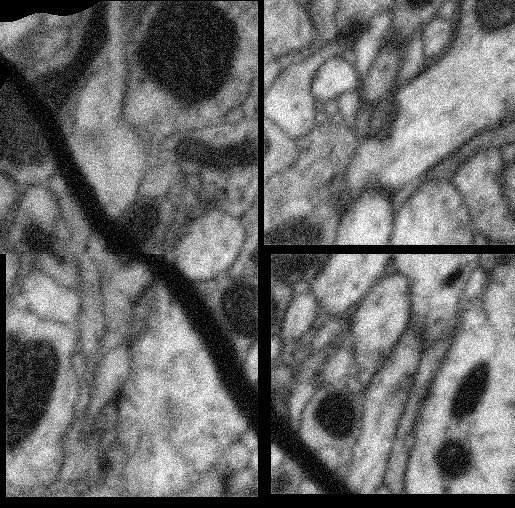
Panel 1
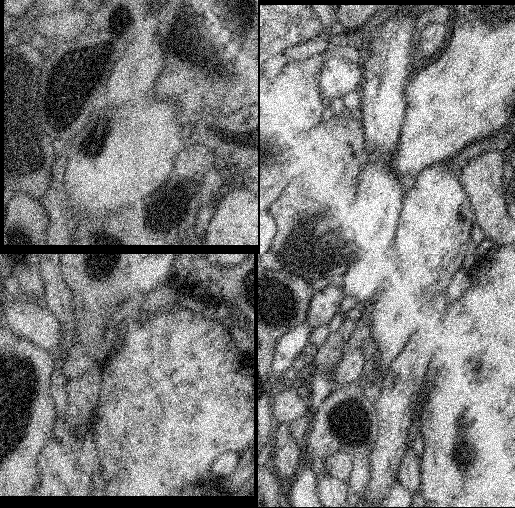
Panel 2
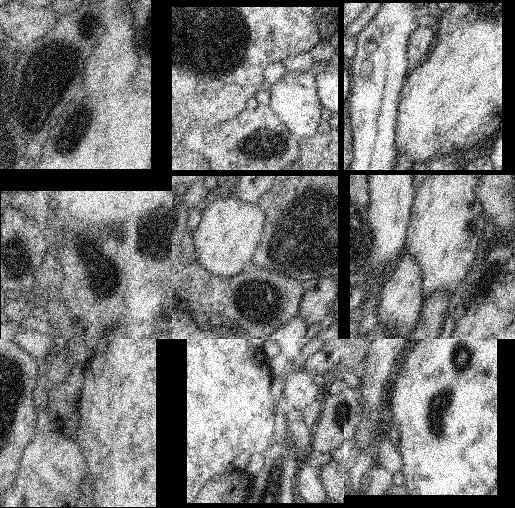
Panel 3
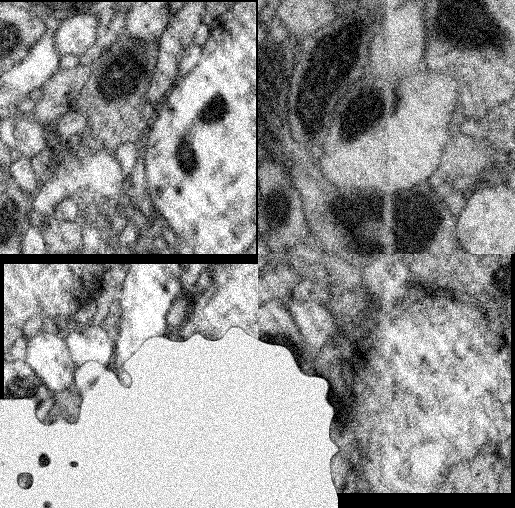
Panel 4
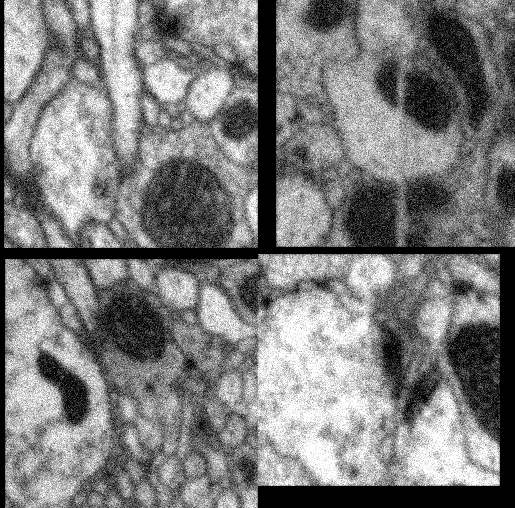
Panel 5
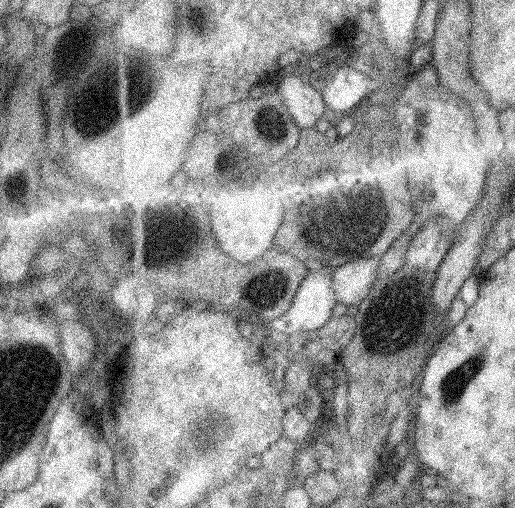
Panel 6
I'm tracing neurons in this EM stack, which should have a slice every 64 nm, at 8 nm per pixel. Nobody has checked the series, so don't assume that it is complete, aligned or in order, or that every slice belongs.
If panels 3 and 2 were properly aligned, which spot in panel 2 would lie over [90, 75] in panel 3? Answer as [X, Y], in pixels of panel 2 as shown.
[119, 74]

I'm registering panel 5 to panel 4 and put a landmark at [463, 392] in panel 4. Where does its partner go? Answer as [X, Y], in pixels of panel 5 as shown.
[289, 384]

